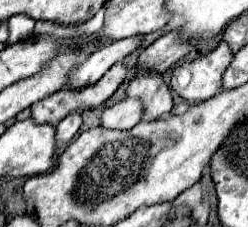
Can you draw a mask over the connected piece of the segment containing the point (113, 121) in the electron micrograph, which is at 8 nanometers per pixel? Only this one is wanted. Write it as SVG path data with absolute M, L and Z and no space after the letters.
M125 98L103 110L101 128L103 130L131 130L141 122L143 104L135 98Z

